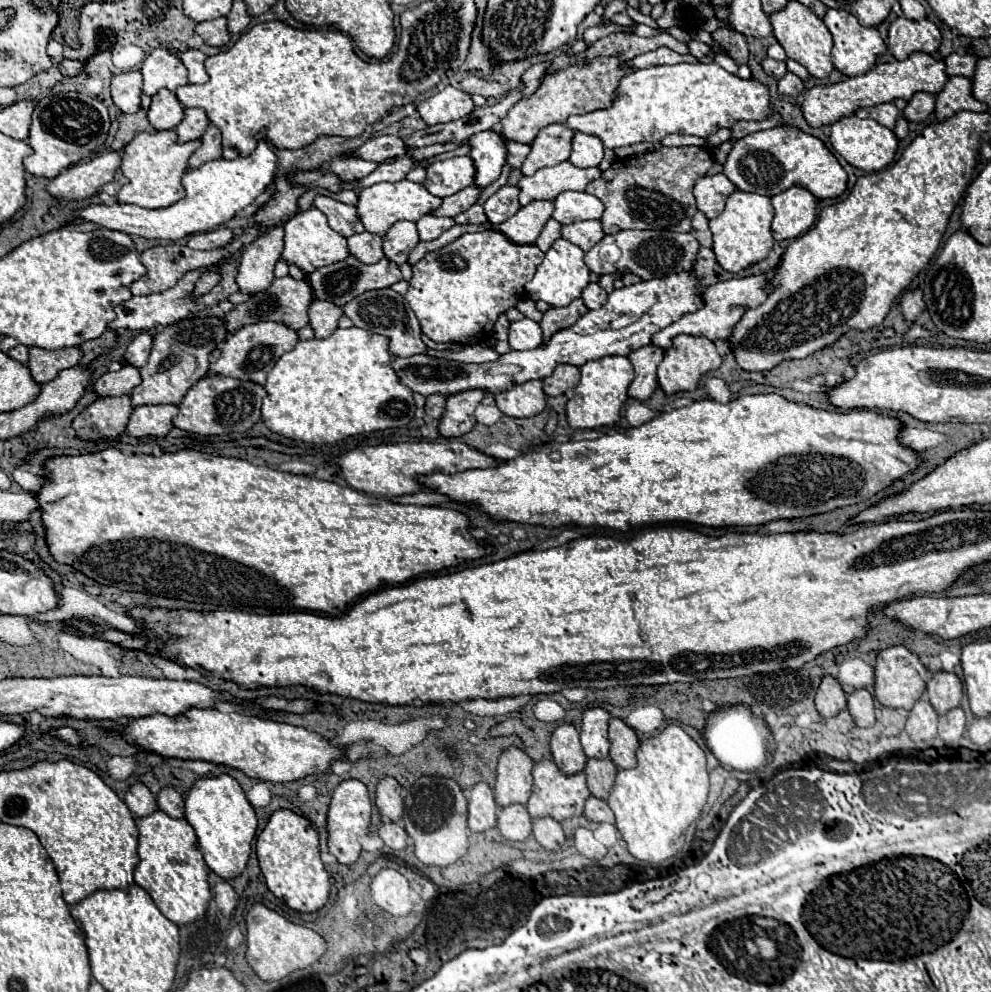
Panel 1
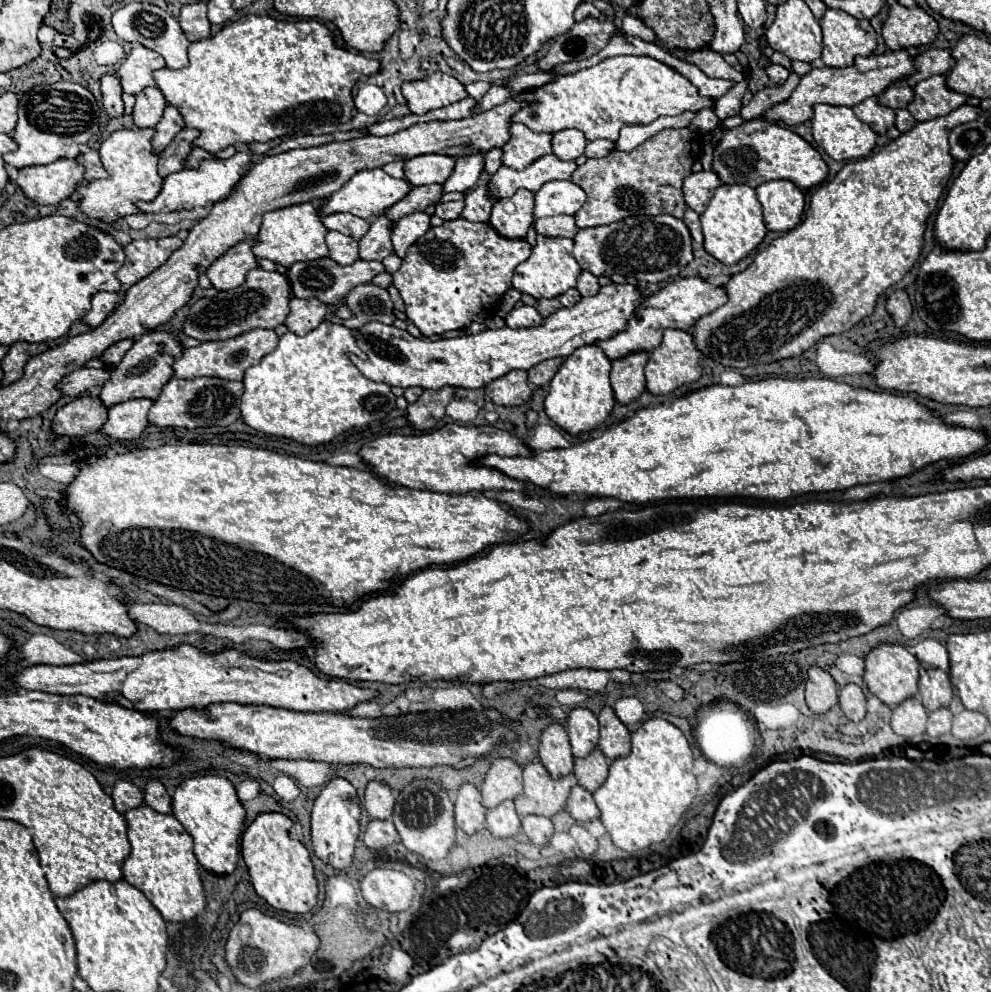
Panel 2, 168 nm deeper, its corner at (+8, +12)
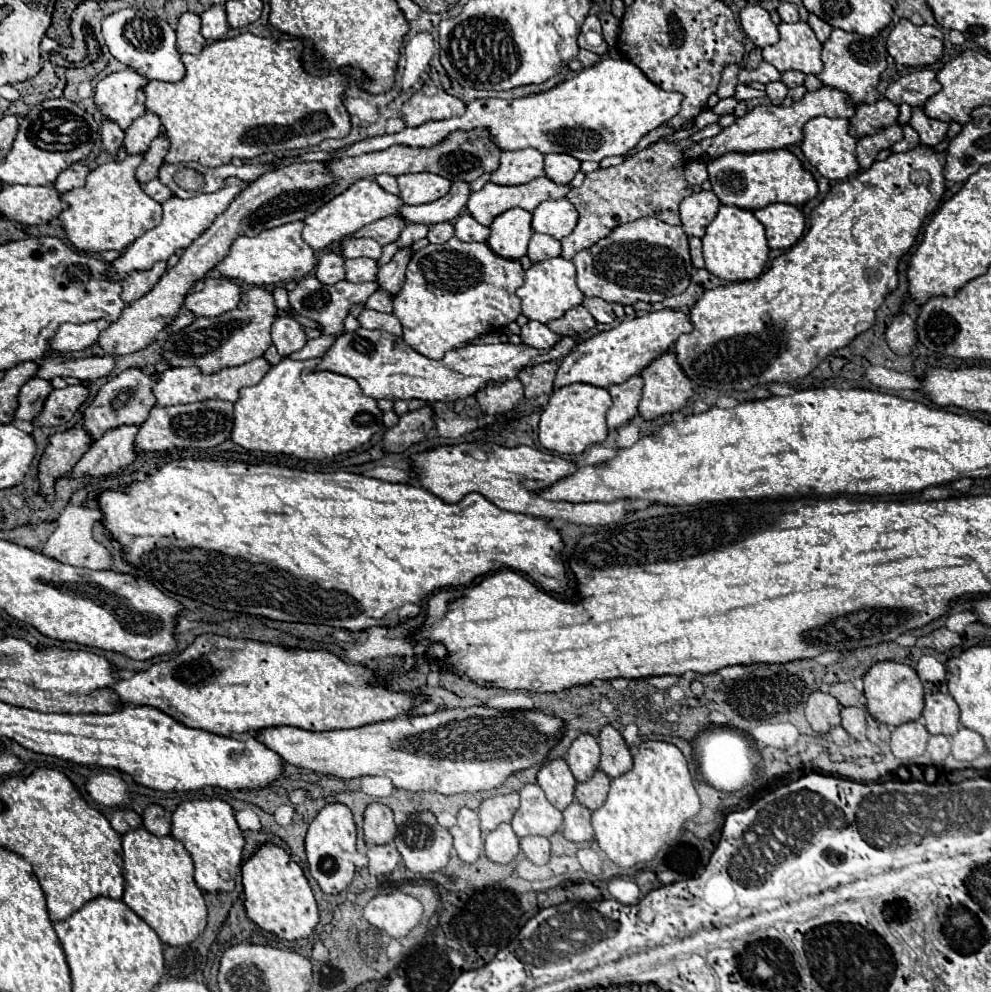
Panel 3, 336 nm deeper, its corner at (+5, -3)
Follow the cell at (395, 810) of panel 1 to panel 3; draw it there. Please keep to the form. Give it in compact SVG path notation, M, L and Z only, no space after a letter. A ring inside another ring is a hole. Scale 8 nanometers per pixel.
M371 803L365 809L363 821L363 837L369 845L385 845L391 843L397 833L397 825L393 821L393 811L381 803Z

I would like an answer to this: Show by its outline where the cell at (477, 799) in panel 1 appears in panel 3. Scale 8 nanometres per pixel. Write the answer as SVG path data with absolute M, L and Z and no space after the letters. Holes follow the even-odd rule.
M461 809L457 823L449 831L455 839L455 851L463 863L475 863L483 851L483 837L479 829L479 815L473 809Z

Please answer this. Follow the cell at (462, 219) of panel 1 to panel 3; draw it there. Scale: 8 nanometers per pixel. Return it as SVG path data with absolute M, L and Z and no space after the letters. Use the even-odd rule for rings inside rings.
M437 223L437 225L431 225L429 233L427 233L427 239L429 243L445 243L447 239L453 237L453 225L451 223Z

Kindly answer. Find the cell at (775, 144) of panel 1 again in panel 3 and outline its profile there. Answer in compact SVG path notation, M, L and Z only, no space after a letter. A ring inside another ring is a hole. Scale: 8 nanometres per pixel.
M787 149L779 151L757 151L757 153L727 153L723 157L717 157L707 163L709 171L709 181L713 185L713 193L719 197L723 205L735 205L747 211L763 209L771 203L789 203L789 205L805 205L809 199L817 195L817 183L813 175L803 167L803 163Z

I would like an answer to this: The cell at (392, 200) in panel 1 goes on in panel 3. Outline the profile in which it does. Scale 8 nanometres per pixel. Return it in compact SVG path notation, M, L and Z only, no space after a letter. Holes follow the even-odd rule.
M359 179L355 181L349 189L345 189L343 193L339 193L337 197L333 197L329 203L321 205L317 211L309 213L303 217L303 241L319 251L319 249L327 249L333 241L339 241L351 233L355 233L357 229L365 227L367 223L373 223L377 219L395 215L395 211L403 205L403 201L397 195L387 195L387 191L383 191L375 181L371 179Z

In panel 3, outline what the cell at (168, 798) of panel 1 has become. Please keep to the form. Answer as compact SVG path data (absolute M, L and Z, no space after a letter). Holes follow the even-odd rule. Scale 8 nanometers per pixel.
M149 805L143 813L143 827L153 833L153 835L169 835L171 833L171 823L167 821L165 811L159 805Z

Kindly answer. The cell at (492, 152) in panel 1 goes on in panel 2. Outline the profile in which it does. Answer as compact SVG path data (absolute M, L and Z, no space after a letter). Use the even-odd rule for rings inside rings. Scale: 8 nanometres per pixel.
M474 152L470 156L462 156L456 162L452 176L444 182L444 192L468 192L476 186L480 174L484 170L484 152Z

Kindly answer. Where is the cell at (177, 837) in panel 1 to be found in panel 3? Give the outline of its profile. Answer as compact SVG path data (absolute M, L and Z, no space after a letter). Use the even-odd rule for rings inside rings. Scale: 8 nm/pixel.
M145 827L123 835L123 903L133 909L167 945L195 941L207 925L207 905L193 879L193 861L185 847L173 837L151 835Z

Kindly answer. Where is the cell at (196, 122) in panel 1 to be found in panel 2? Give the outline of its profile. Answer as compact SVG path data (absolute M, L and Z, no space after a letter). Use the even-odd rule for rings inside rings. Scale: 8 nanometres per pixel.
M166 106L162 120L156 124L156 134L152 138L152 146L154 152L162 152L178 132L182 132L186 128L184 118L180 114L180 110L176 106Z

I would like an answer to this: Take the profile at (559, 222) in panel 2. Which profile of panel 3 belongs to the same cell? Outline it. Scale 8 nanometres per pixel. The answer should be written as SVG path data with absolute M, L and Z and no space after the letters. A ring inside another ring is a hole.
M541 233L531 235L529 249L527 249L531 263L539 263L539 261L549 259L549 257L559 257L559 253L561 253L561 243L555 237L541 235Z

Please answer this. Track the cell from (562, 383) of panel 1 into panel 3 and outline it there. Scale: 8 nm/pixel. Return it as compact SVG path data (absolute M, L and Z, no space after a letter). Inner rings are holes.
M537 363L537 365L523 367L517 373L517 379L523 383L525 397L537 399L539 395L551 395L555 373L557 373L555 363Z

